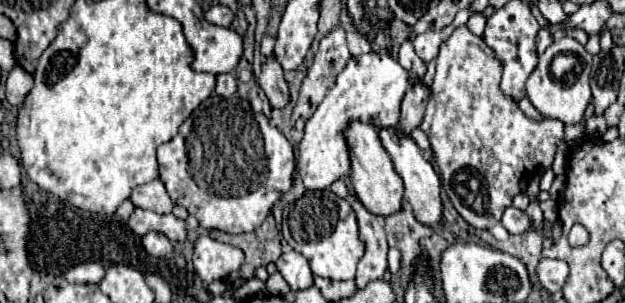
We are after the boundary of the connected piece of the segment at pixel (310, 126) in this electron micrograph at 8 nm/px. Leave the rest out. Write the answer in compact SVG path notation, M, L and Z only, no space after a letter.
M367 53L351 57L347 67L339 73L337 83L325 95L317 111L305 123L305 135L299 143L297 175L307 189L327 189L337 179L349 175L351 159L347 153L347 141L343 141L343 125L353 119L367 123L379 121L379 125L397 127L401 119L401 101L409 87L409 73L389 55Z

